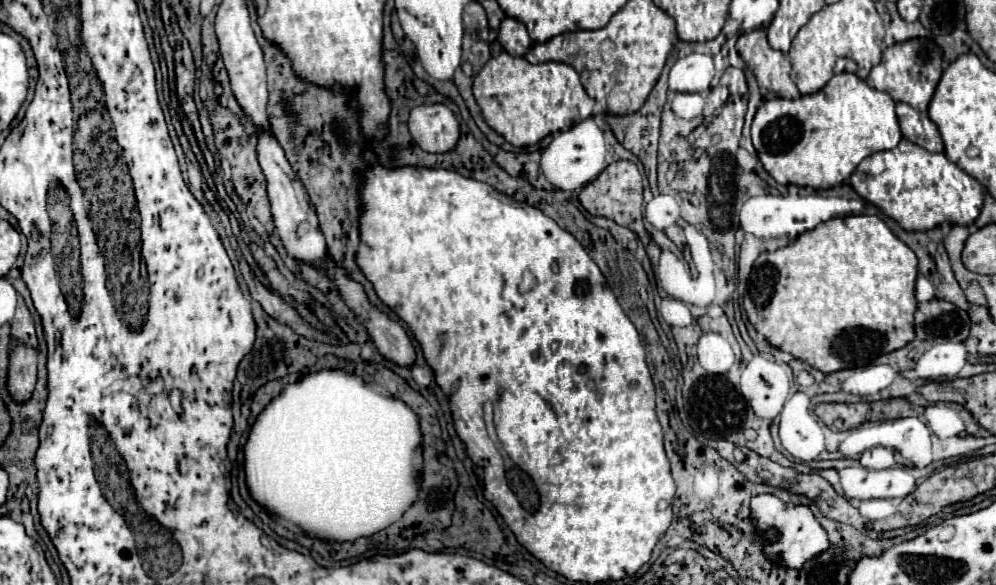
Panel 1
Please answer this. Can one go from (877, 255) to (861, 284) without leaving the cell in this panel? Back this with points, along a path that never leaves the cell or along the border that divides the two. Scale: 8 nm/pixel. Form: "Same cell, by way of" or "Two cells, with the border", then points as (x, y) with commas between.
Same cell, by way of (869, 269)

